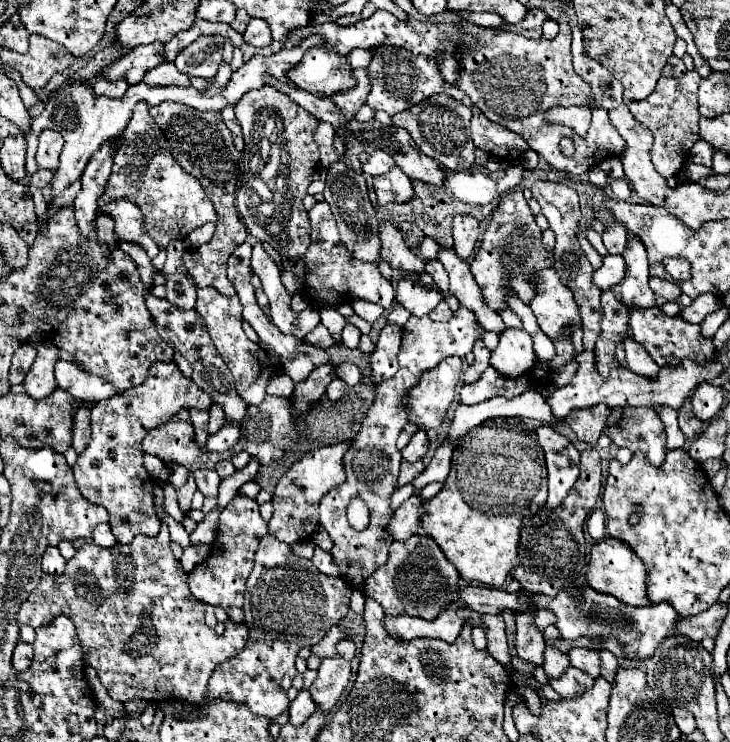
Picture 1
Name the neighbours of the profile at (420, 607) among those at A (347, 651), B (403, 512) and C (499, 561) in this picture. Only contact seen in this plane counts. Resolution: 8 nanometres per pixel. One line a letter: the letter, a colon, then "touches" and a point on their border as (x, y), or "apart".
A: apart
B: touches (403, 540)
C: touches (444, 554)

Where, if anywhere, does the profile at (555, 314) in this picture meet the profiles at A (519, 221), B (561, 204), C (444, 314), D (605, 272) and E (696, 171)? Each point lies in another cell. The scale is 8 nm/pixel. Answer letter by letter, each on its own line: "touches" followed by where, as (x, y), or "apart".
A: touches (532, 284)
B: touches (569, 290)
C: apart
D: apart
E: apart

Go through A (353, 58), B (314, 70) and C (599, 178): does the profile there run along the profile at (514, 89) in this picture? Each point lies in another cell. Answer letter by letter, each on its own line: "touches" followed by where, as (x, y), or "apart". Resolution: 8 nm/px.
A: touches (356, 48)
B: touches (333, 50)
C: touches (591, 168)

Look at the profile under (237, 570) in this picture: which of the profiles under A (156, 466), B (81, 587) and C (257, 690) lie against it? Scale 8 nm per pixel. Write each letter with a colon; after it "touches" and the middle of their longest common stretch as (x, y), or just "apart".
A: apart
B: touches (191, 591)
C: touches (249, 575)

